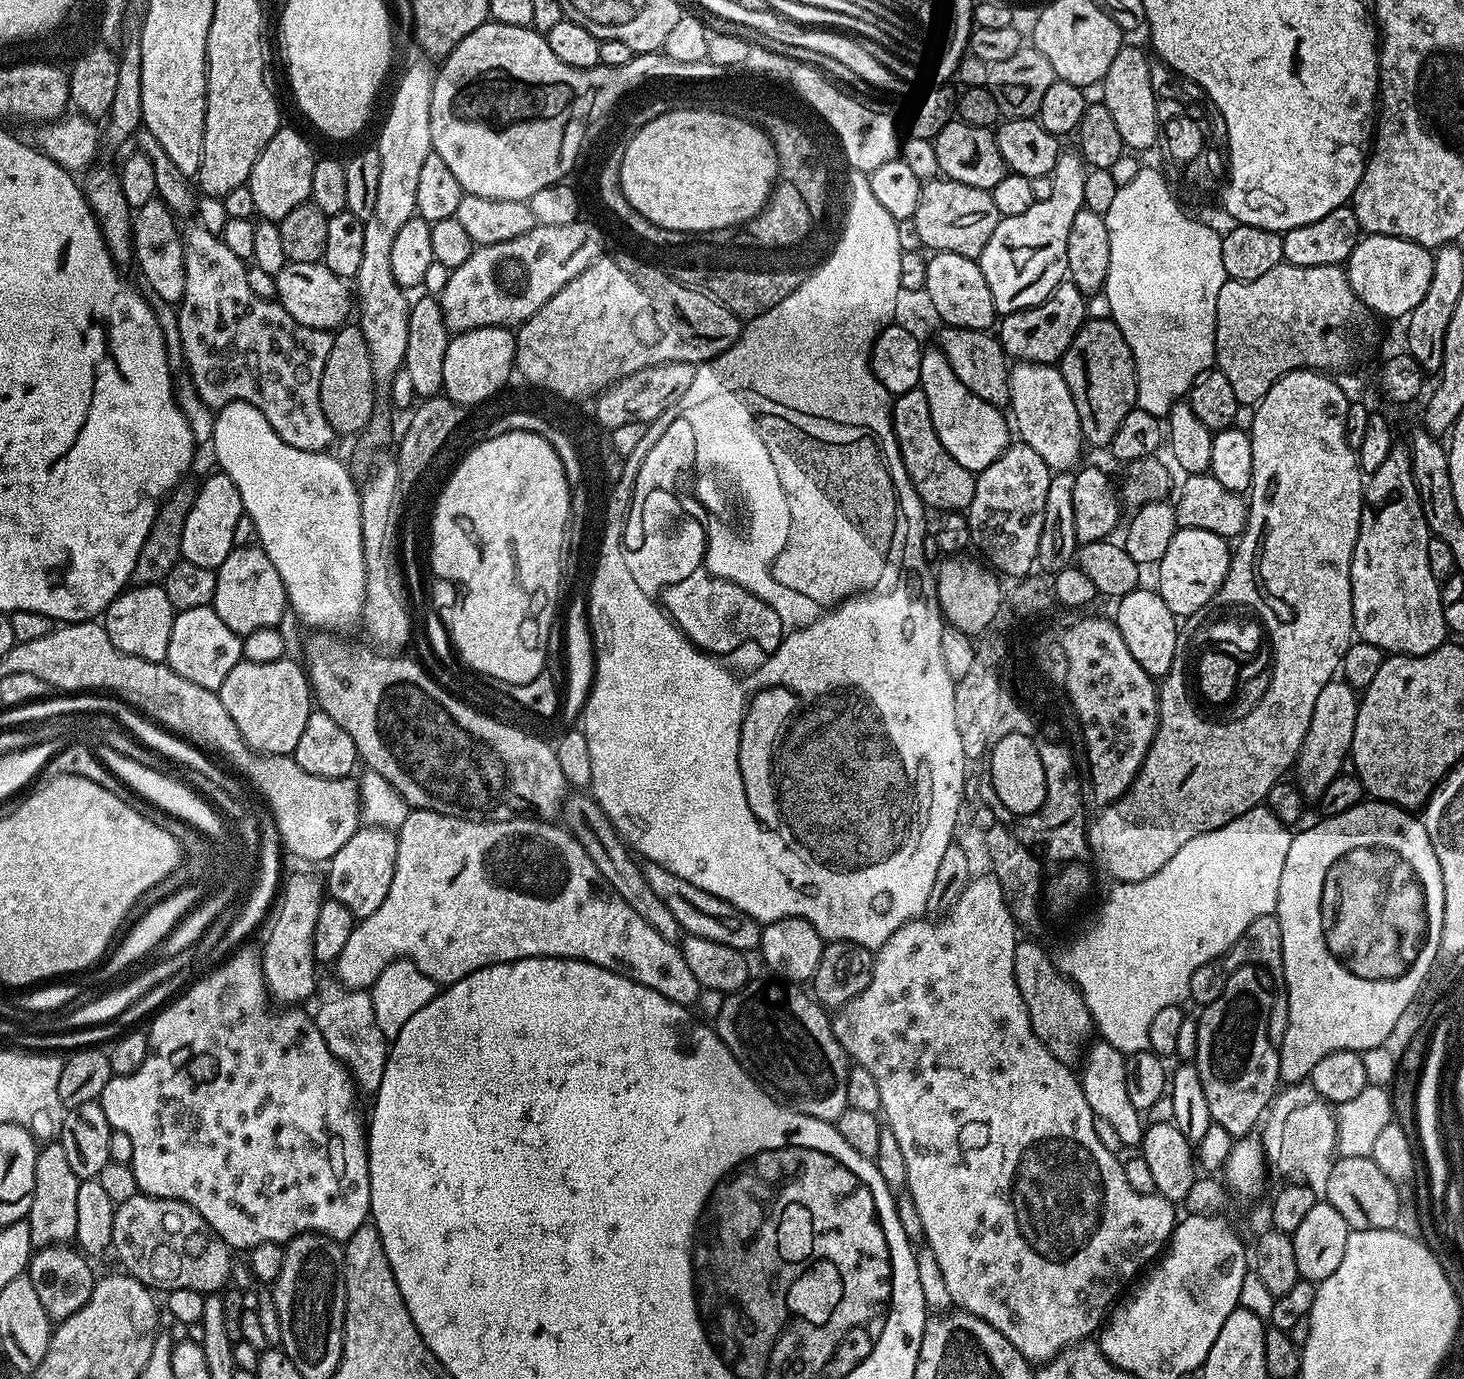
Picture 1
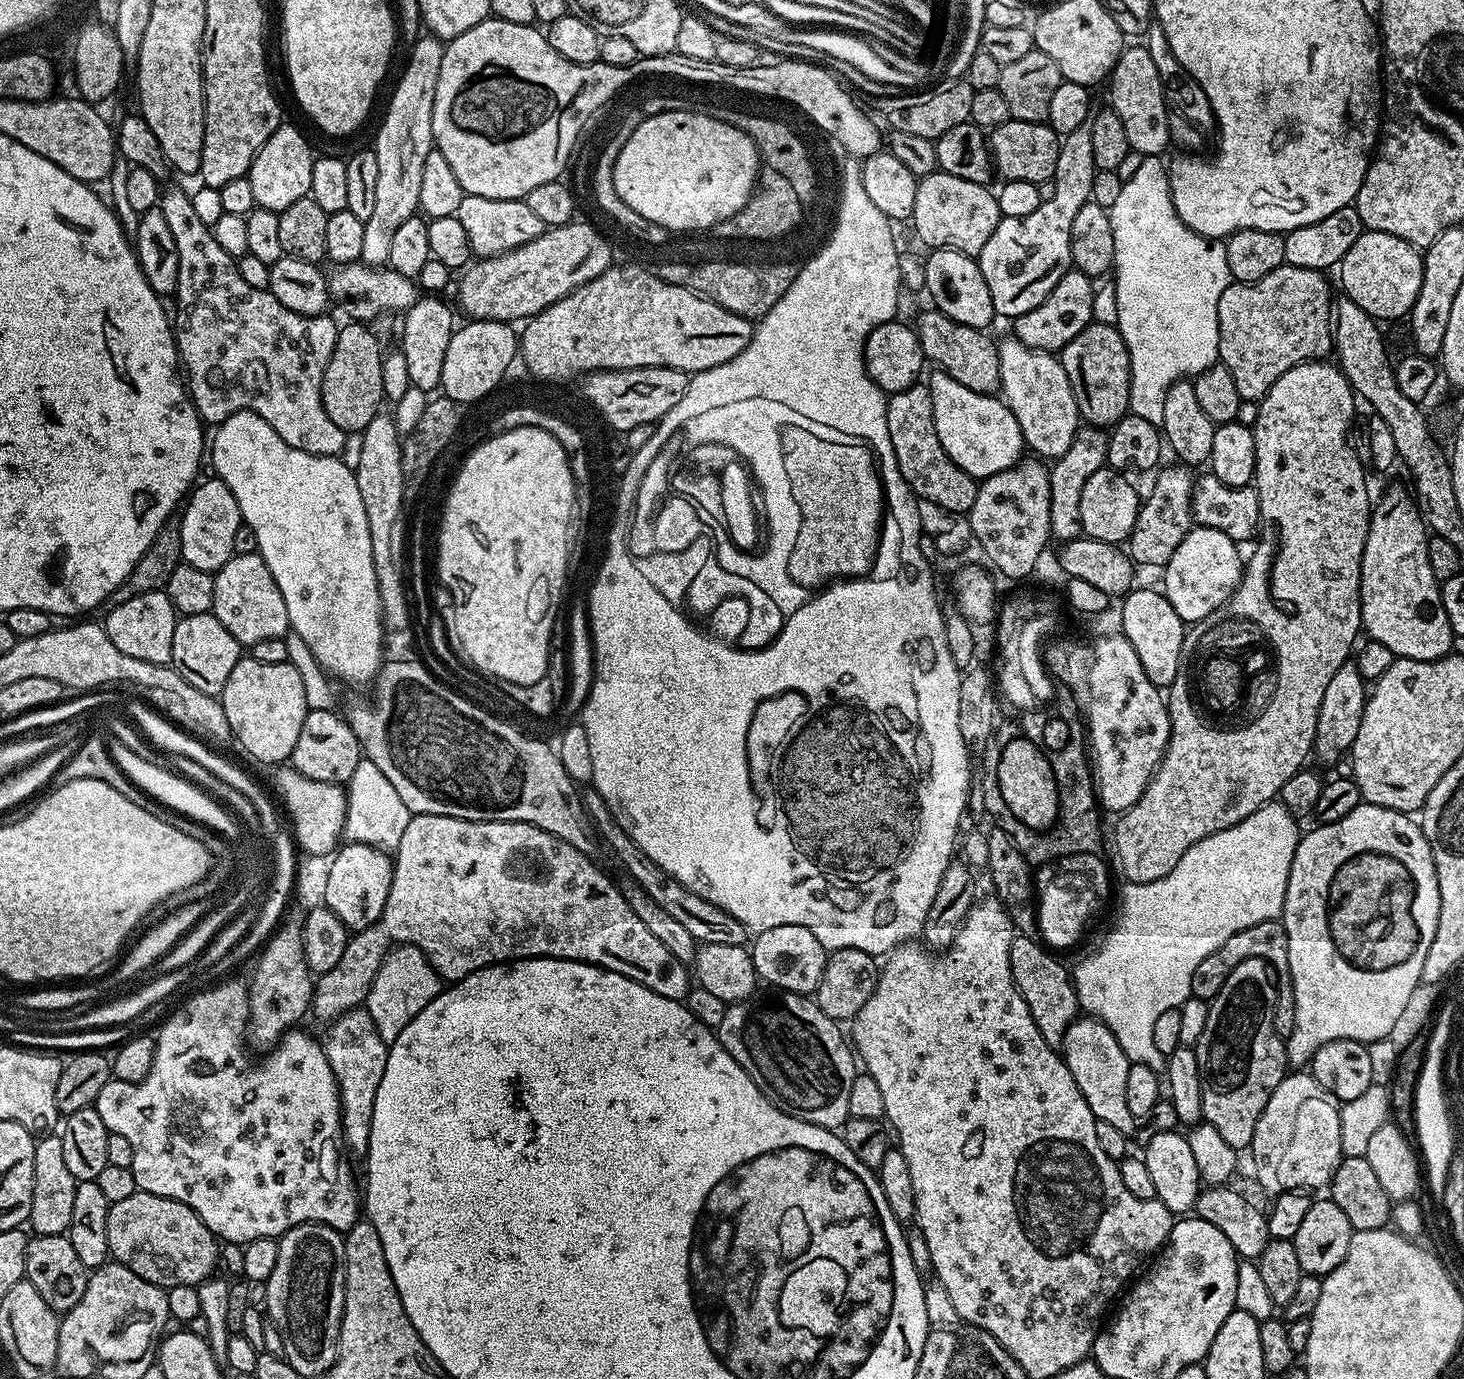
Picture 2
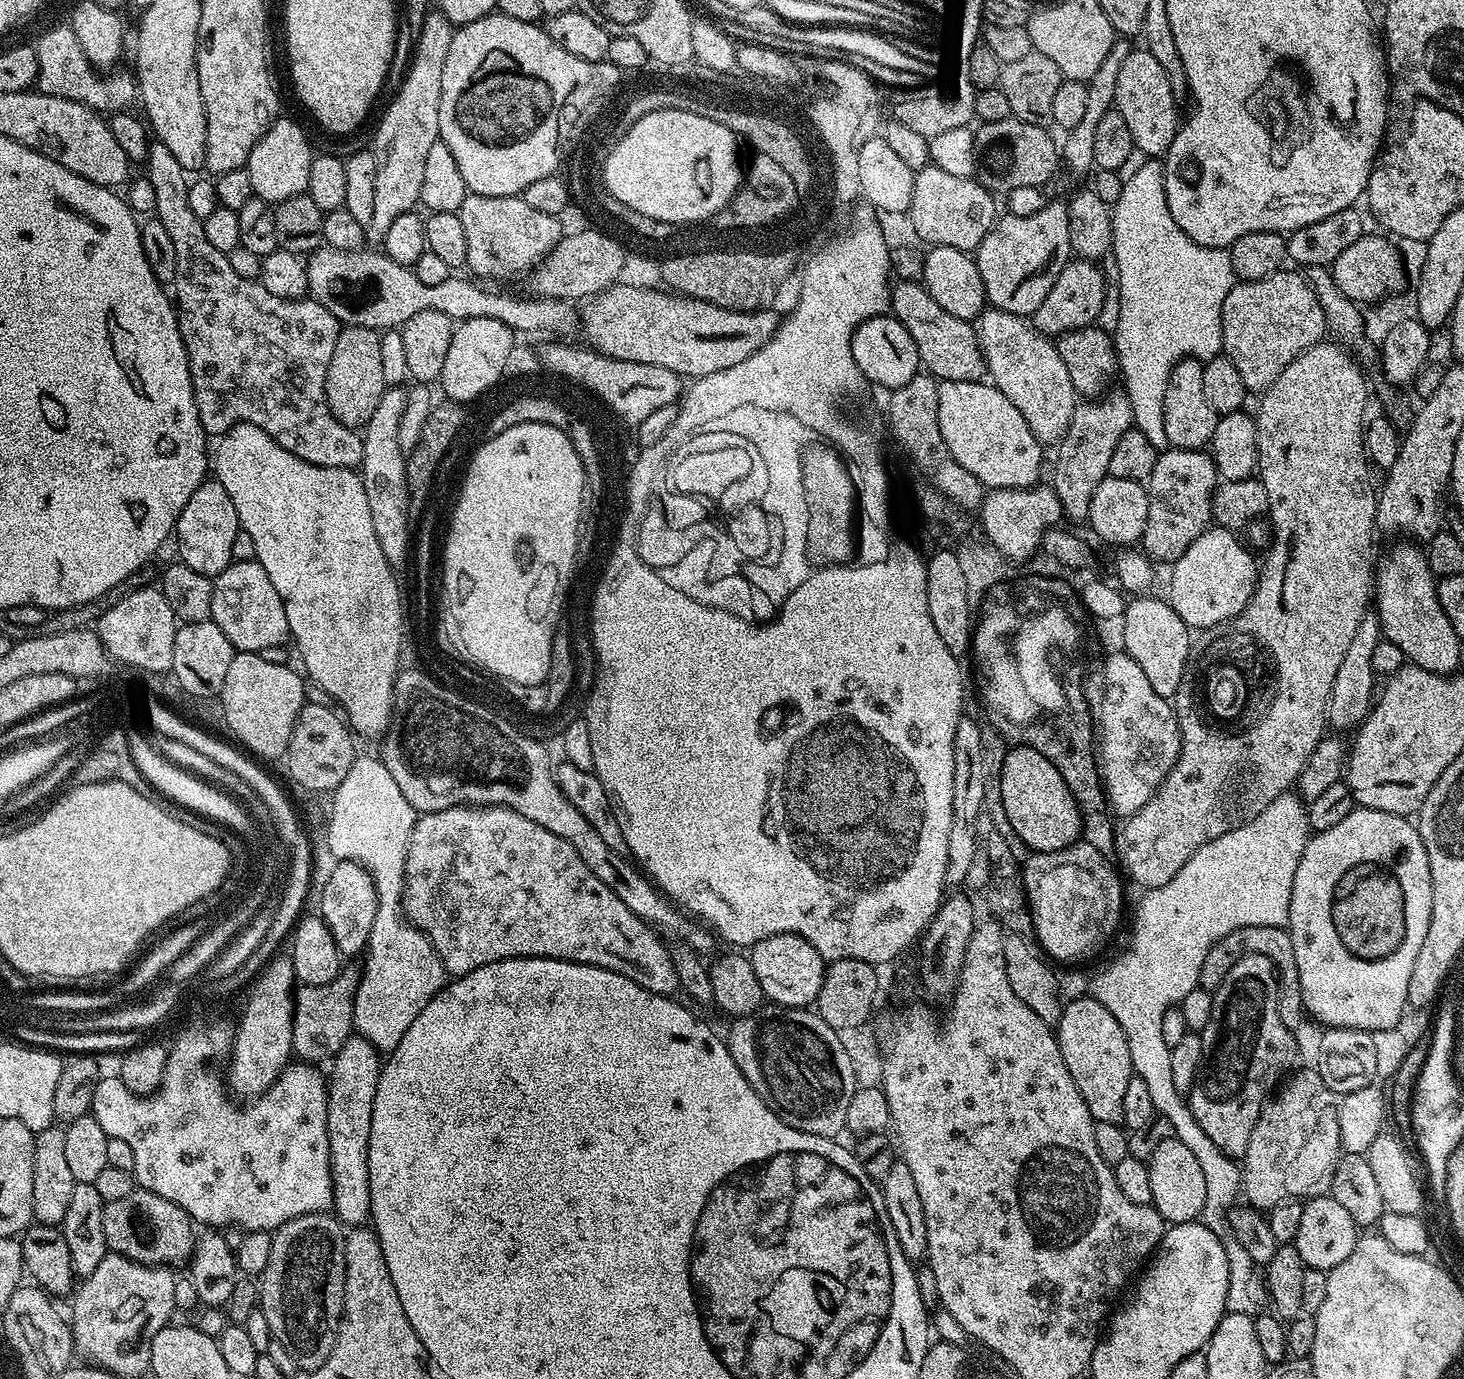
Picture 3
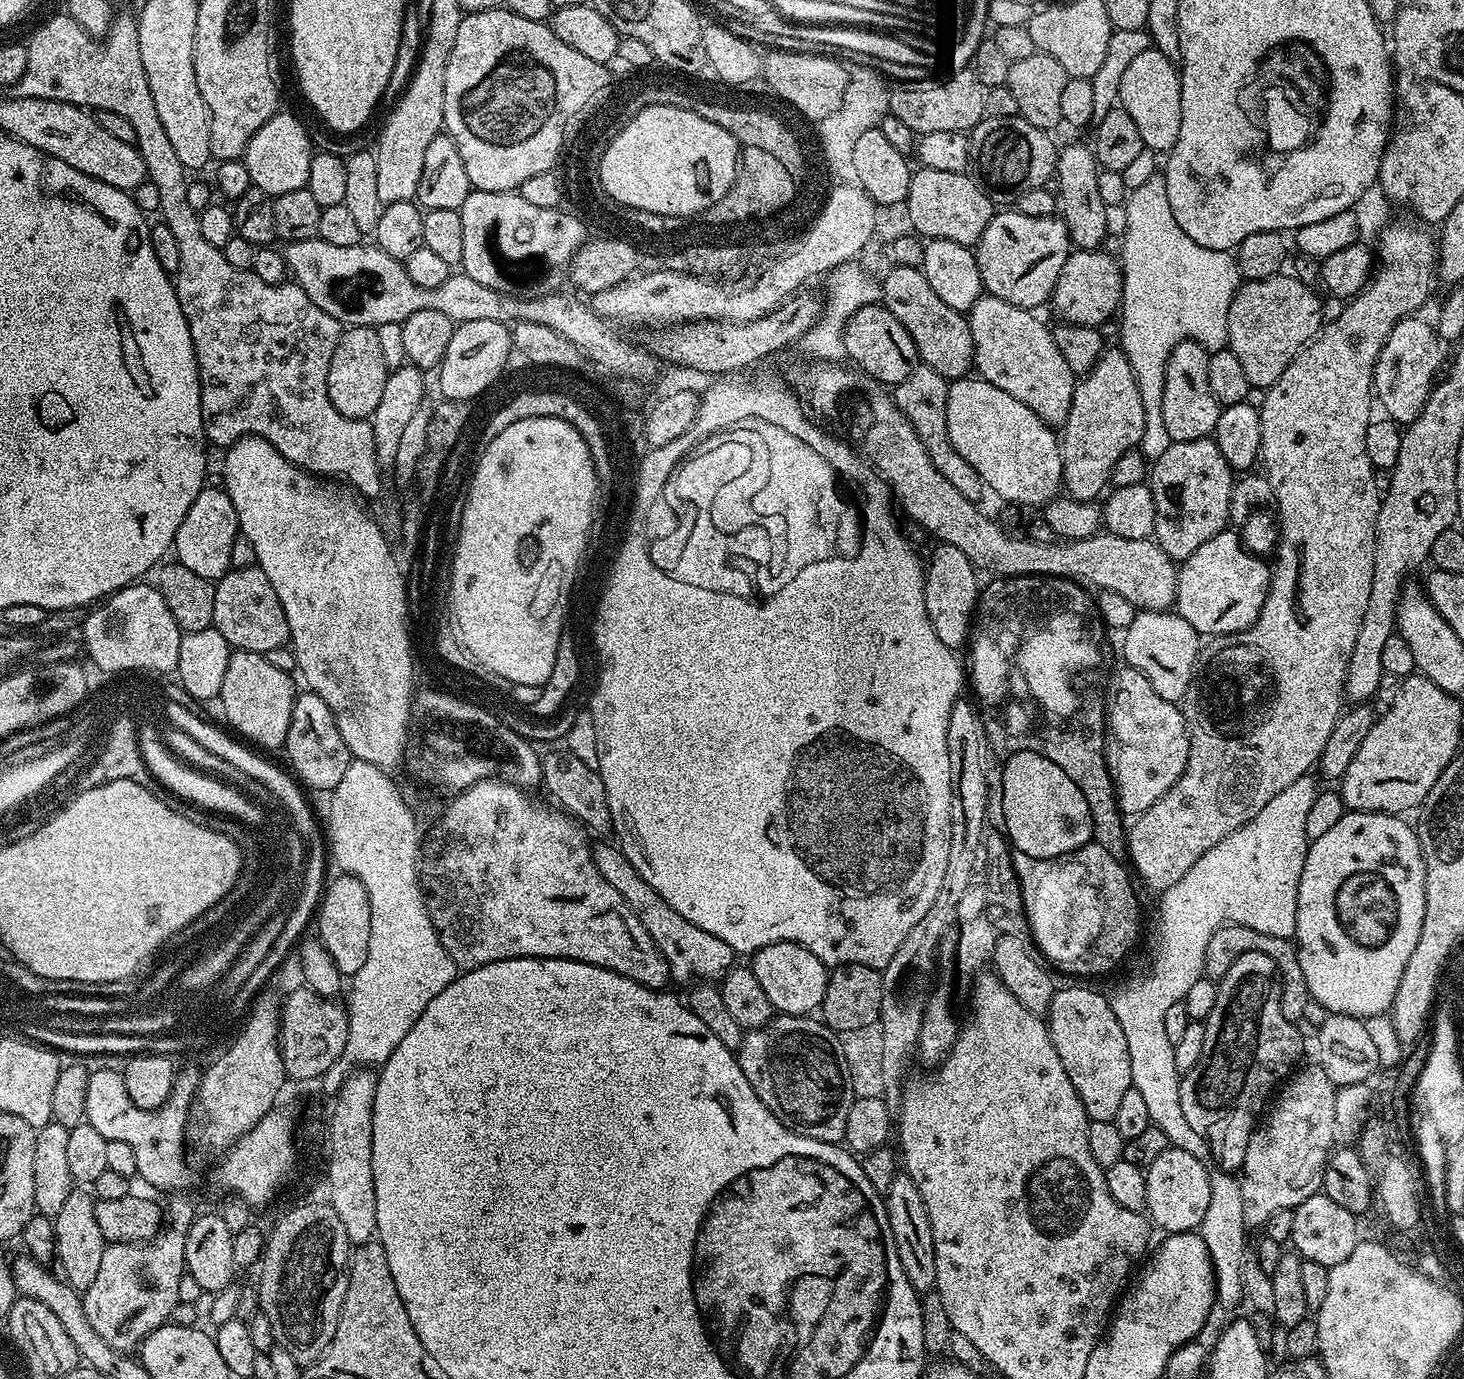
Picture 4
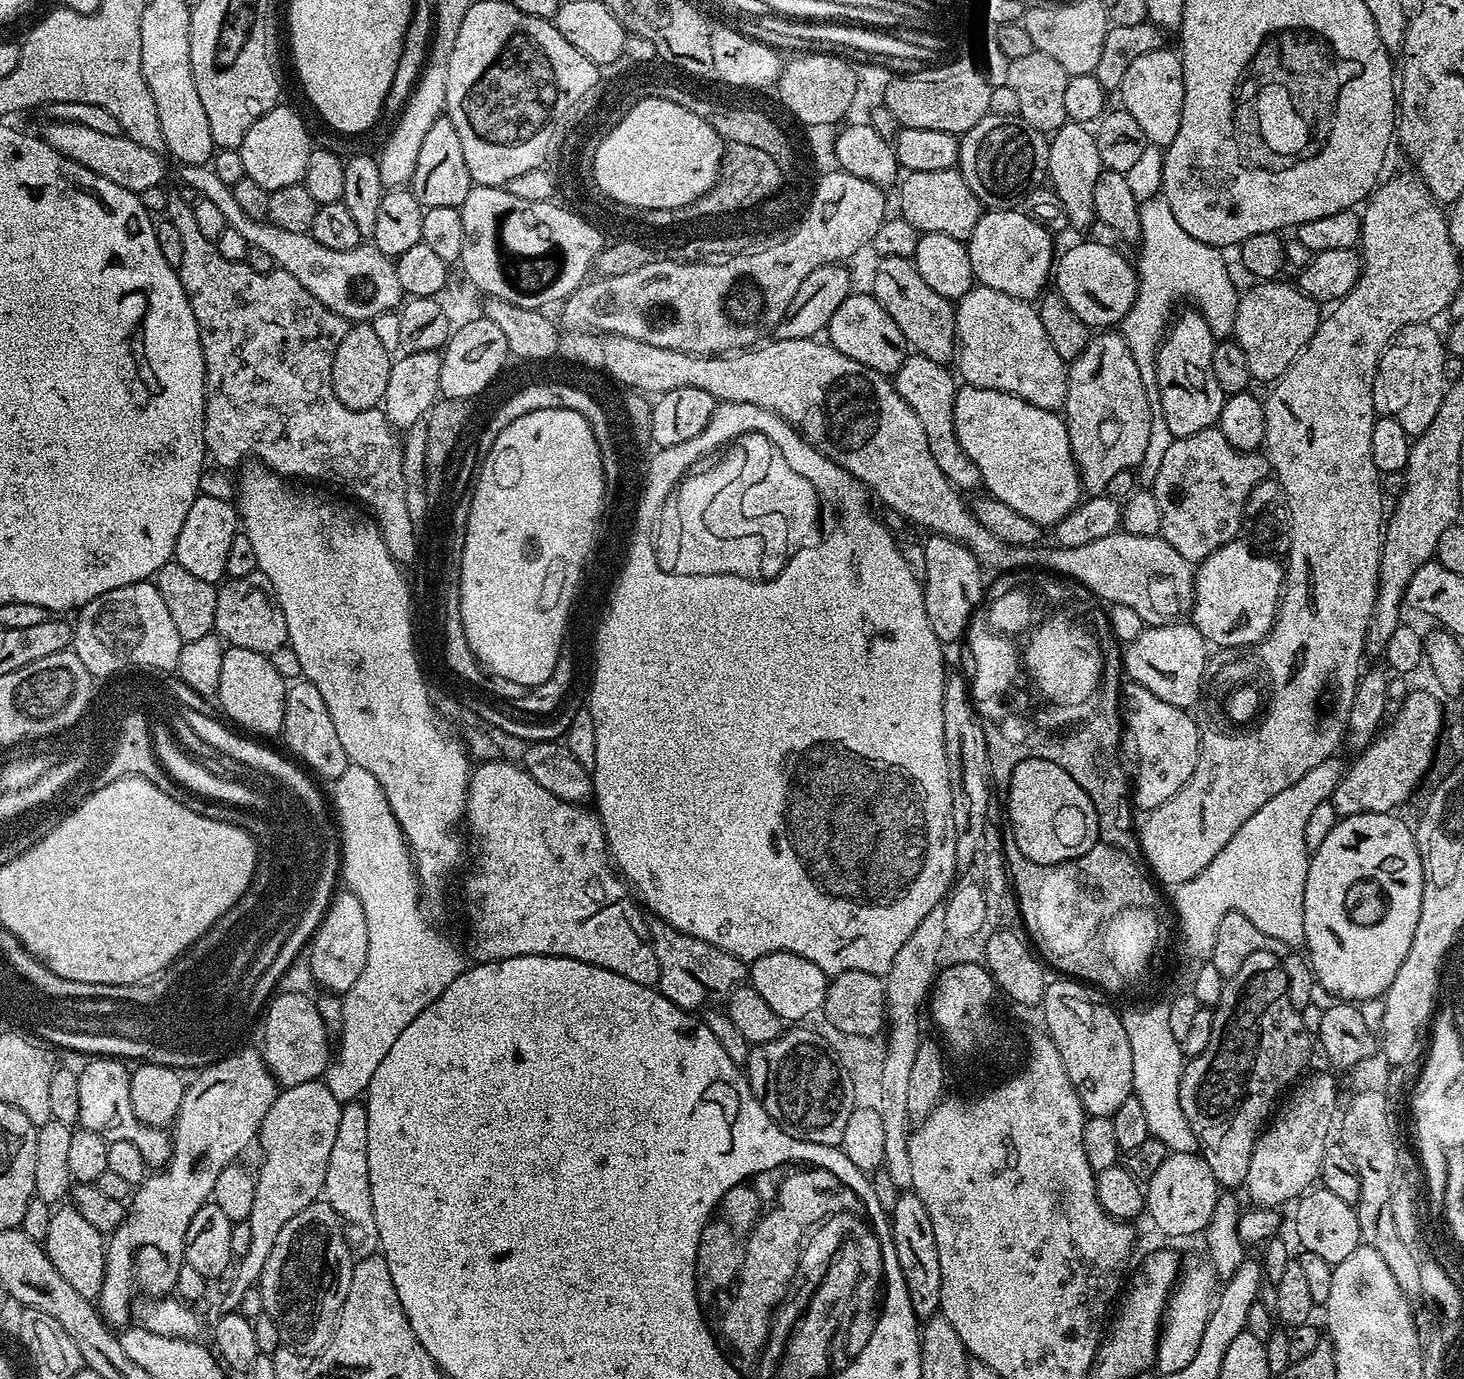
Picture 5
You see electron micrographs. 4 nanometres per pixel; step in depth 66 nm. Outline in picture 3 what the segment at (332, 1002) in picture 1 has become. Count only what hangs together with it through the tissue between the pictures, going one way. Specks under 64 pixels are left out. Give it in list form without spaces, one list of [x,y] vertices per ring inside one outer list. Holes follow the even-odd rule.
[[[358,1034],[349,1036],[342,1050],[331,1061],[332,1080],[327,1081],[328,1090],[328,1153],[332,1171],[332,1208],[341,1225],[364,1226],[369,1223],[370,1210],[370,1122],[374,1118],[374,1098],[382,1071],[382,1056],[369,1040]]]

